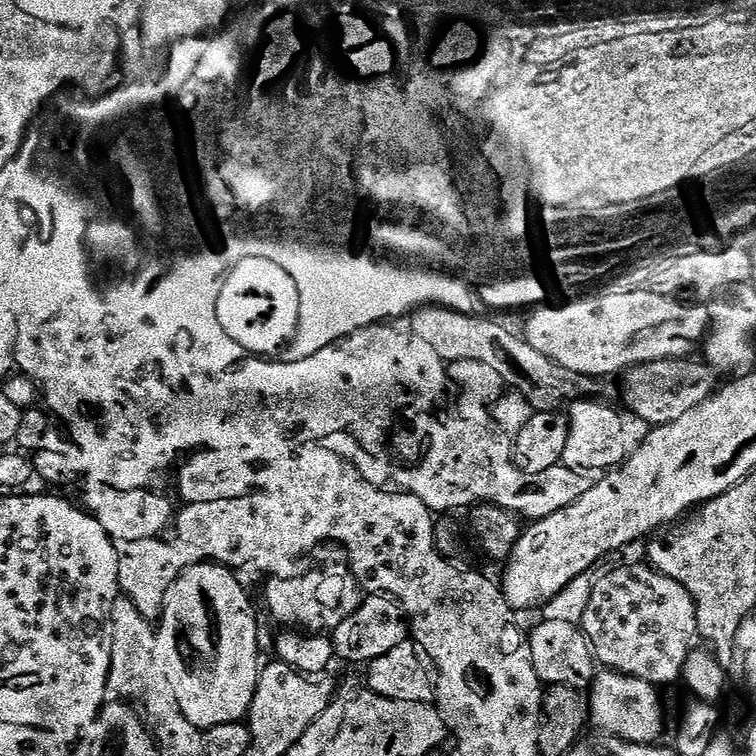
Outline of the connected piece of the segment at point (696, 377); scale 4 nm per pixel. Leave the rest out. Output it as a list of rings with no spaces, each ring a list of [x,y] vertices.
[[[688,358],[664,359],[629,368],[623,377],[627,411],[637,421],[645,420],[648,426],[655,426],[674,422],[682,418],[682,414],[690,414],[694,406],[706,402],[714,391],[713,373],[703,363],[691,364],[690,361]]]

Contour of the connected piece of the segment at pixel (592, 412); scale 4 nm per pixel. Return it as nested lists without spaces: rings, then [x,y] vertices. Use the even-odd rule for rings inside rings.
[[[576,398],[571,401],[570,447],[566,453],[566,460],[577,469],[597,468],[597,473],[604,474],[623,464],[636,451],[638,437],[632,431],[638,424],[623,411],[620,413],[608,404],[595,403],[598,402],[592,398]]]

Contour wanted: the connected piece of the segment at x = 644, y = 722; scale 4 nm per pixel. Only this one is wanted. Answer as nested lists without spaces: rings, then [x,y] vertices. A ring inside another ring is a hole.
[[[599,671],[588,690],[589,721],[605,735],[635,744],[655,743],[664,728],[664,712],[658,696],[659,689],[638,677],[619,671]]]

